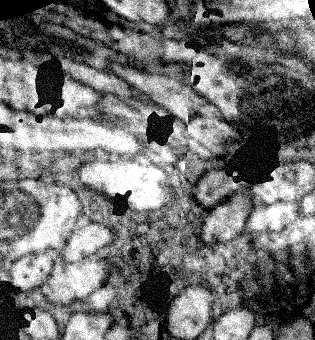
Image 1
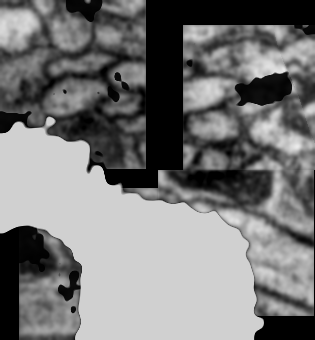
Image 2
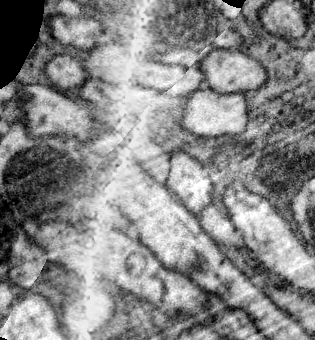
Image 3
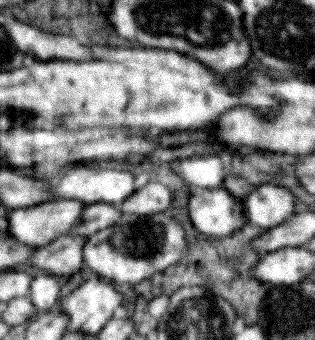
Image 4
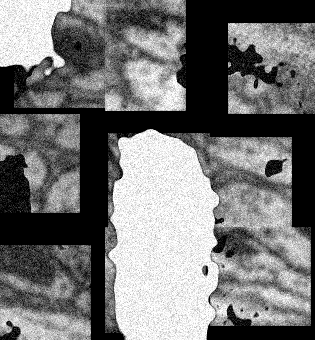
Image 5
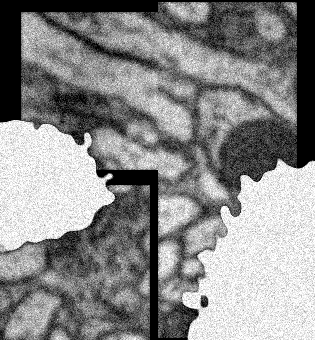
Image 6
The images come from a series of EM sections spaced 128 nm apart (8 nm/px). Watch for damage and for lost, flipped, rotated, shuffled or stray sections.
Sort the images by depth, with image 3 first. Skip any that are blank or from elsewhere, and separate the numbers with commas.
3, 6, 1, 5, 2, 4

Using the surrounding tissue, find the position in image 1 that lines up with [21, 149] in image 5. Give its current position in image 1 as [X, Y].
[33, 300]

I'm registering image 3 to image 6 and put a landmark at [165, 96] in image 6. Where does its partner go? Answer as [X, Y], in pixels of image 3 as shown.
[148, 227]

